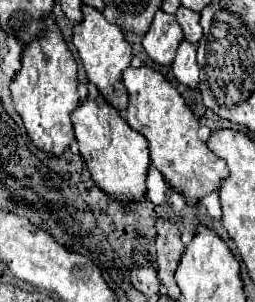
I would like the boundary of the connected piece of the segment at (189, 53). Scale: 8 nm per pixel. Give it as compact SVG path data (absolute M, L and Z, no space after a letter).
M182 41L178 51L176 51L176 57L172 61L172 71L176 75L176 79L188 87L196 87L198 85L198 75L200 75L200 69L198 69L198 63L196 63L196 45L190 43L190 41Z

